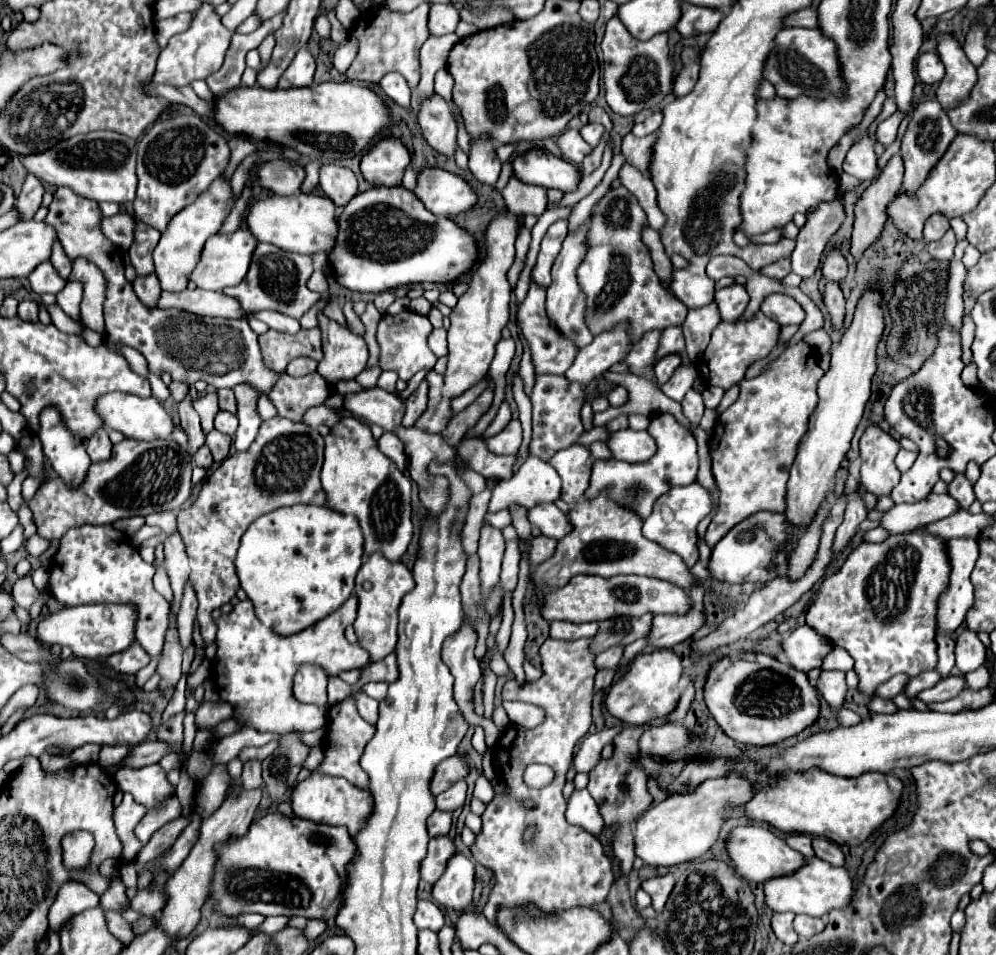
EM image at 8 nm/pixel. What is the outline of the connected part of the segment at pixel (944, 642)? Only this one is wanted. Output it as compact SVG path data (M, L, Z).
M950 633L938 635L936 641L938 641L938 657L940 657L936 671L938 671L942 677L946 677L946 675L950 673L950 669L954 667L954 645L956 645L956 643L954 643L954 639L952 639Z

